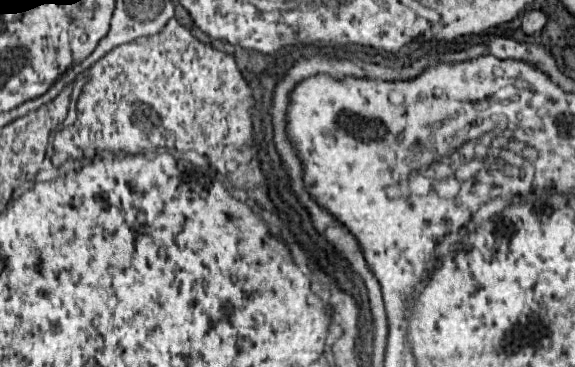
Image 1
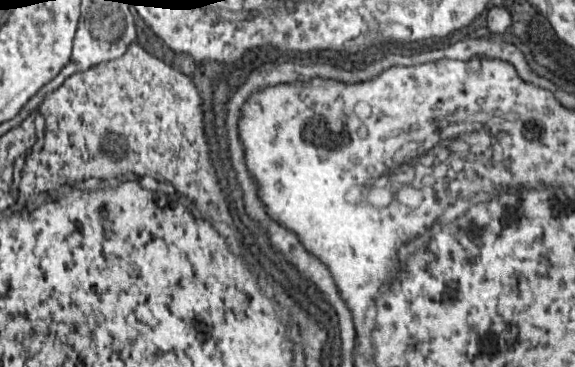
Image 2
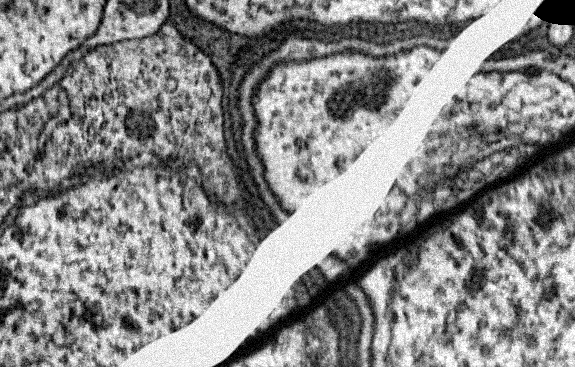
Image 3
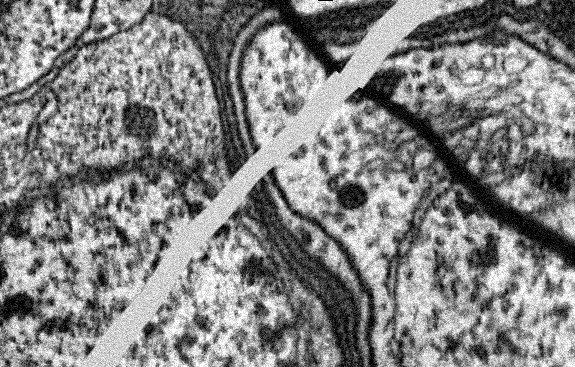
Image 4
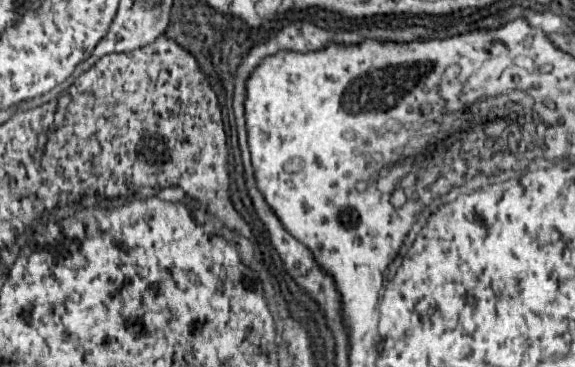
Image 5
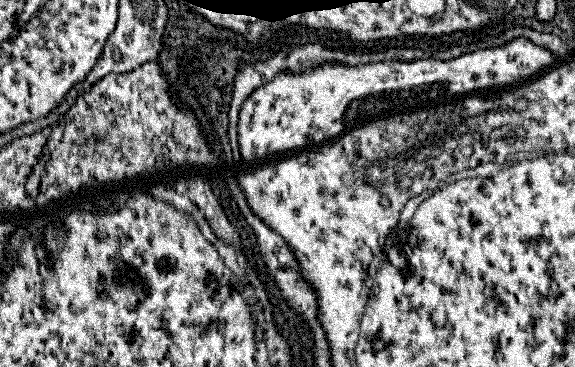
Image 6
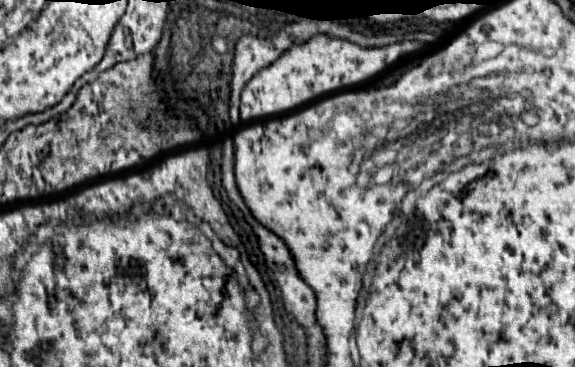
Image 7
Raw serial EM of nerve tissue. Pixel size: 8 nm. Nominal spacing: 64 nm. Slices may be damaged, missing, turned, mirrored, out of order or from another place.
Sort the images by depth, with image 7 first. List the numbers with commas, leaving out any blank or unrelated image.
7, 6, 5, 4, 3, 2, 1

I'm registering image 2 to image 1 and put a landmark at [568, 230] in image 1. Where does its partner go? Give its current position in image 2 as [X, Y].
[538, 234]

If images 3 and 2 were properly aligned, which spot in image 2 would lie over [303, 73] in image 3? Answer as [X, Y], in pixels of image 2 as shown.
[275, 93]

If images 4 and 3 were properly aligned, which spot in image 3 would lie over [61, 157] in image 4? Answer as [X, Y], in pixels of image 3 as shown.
[68, 166]

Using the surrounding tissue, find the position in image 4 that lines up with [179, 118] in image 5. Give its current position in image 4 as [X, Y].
[167, 97]

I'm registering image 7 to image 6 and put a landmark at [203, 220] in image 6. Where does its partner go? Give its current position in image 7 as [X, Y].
[211, 219]

